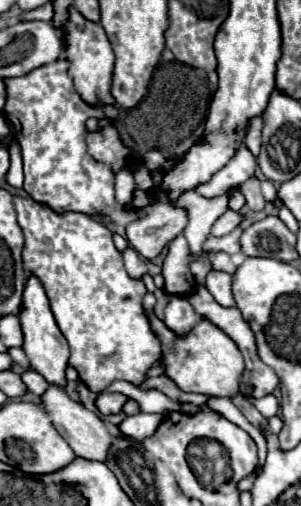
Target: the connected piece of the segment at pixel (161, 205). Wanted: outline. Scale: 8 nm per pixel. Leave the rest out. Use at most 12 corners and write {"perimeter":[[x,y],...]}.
{"perimeter":[[150,195],[146,215],[126,227],[142,257],[154,259],[188,219]]}

